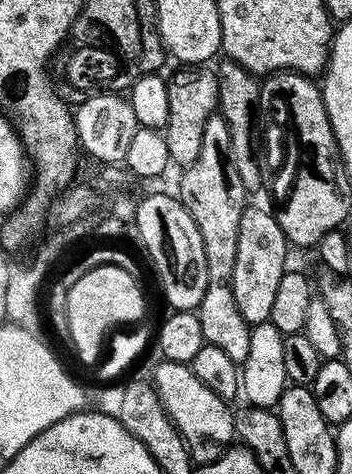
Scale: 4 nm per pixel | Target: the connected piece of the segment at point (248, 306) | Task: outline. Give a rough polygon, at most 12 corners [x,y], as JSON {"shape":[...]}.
{"shape":[[276,215],[239,218],[235,306],[263,324],[287,271],[291,245]]}

